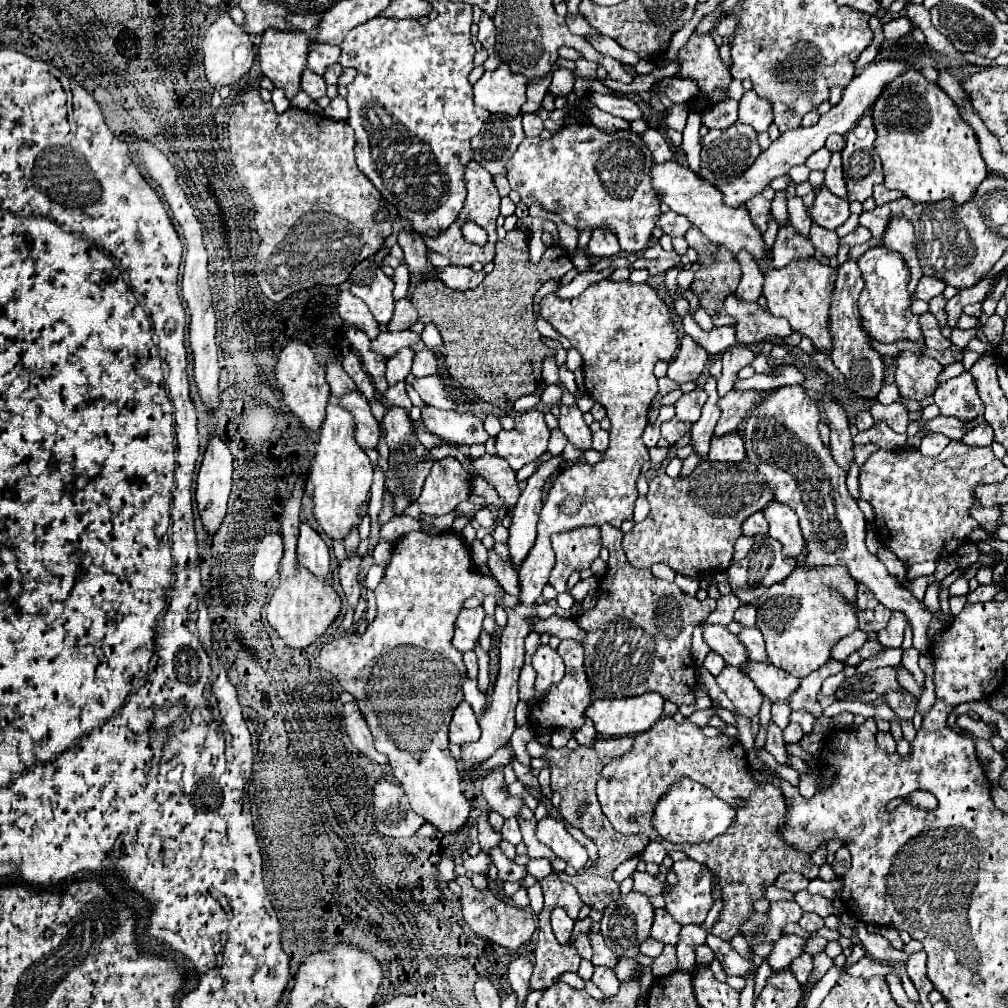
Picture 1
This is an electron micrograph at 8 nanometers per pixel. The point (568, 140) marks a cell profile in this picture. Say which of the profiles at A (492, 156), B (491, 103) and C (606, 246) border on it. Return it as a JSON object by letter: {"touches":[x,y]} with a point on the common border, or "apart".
{"A":{"touches":[511,156]},"B":"apart","C":{"touches":[613,234]}}

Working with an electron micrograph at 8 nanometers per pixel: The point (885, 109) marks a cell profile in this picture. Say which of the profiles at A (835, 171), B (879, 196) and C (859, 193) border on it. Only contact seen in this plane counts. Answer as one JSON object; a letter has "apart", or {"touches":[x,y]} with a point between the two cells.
{"A":"apart","B":{"touches":[893,189]},"C":{"touches":[876,148]}}

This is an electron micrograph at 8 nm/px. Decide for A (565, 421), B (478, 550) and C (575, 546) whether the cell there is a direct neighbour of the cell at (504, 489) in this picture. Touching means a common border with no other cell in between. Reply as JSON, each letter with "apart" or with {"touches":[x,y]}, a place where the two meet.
{"A":"apart","B":"apart","C":"apart"}

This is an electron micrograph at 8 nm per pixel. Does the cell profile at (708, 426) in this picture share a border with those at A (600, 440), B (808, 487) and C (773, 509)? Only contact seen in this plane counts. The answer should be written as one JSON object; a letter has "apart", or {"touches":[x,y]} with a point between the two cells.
{"A":"apart","B":"apart","C":"apart"}

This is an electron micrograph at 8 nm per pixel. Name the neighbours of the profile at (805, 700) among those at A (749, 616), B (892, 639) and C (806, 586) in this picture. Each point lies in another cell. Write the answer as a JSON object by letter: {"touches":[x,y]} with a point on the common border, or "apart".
{"A":"apart","B":"apart","C":{"touches":[816,668]}}

